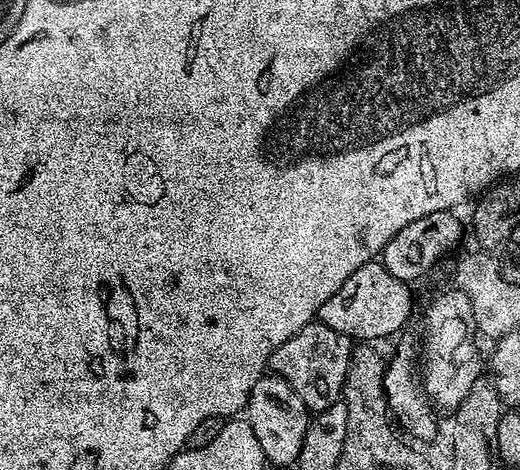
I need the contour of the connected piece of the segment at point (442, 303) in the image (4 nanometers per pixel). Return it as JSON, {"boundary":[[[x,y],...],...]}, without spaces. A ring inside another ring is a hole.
{"boundary":[[[450,288],[441,294],[425,312],[425,350],[423,346],[423,385],[425,394],[438,411],[456,412],[471,384],[483,374],[483,354],[477,351],[479,335],[471,300],[464,292]]]}

